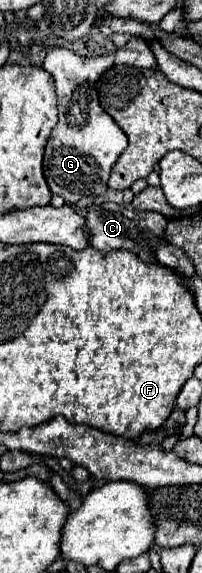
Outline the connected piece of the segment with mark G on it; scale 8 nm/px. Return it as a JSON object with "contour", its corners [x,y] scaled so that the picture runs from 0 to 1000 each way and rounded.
{"contour":[[[693,65],[644,68],[554,96],[396,99],[347,86],[257,86],[218,103],[218,120],[267,134],[287,162],[287,218],[257,225],[228,253],[218,305],[248,333],[327,347],[337,358],[386,354],[406,344],[505,340],[535,330],[554,288],[634,257],[624,232],[554,211],[554,204],[535,204],[535,197],[515,197],[485,180],[485,159],[465,159],[465,145],[495,131],[574,110],[653,110],[693,120],[782,120],[743,79]]]}

